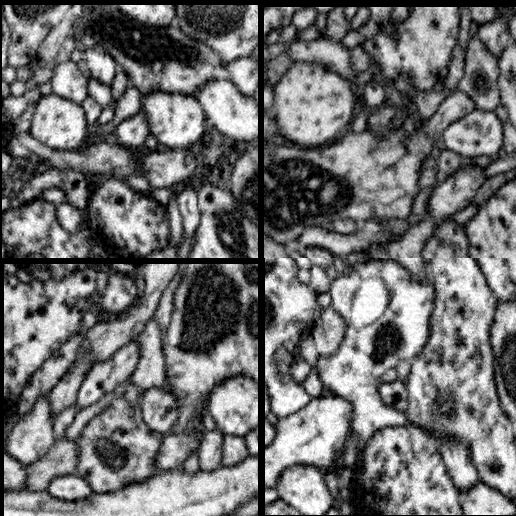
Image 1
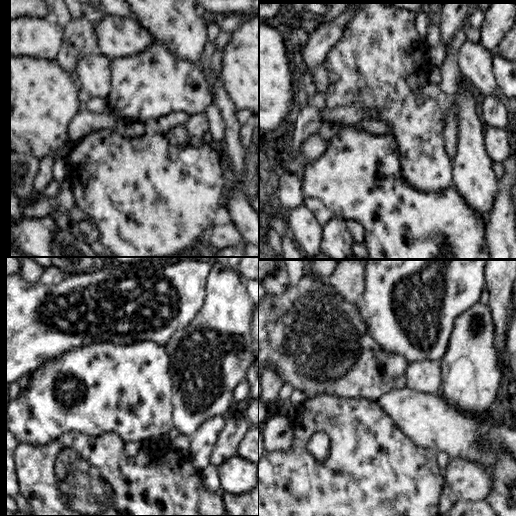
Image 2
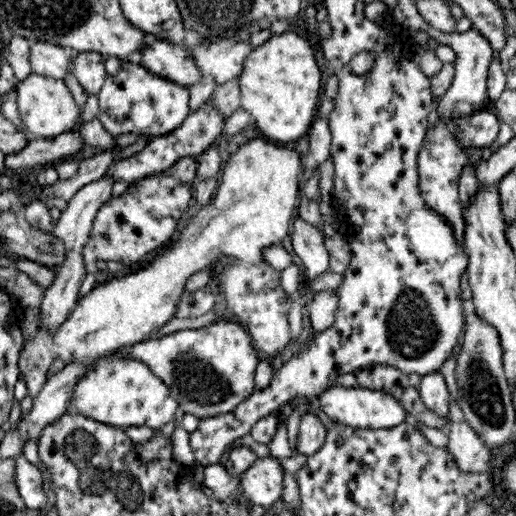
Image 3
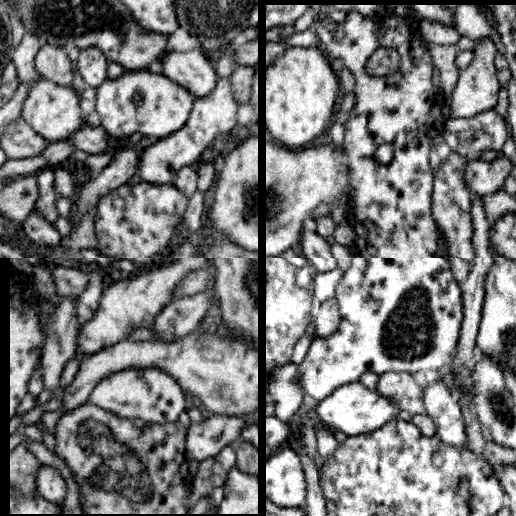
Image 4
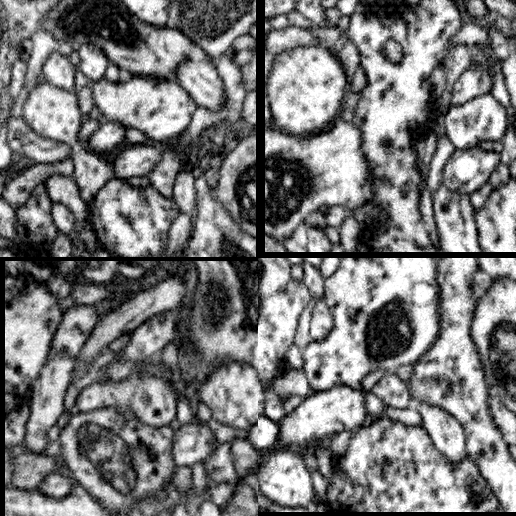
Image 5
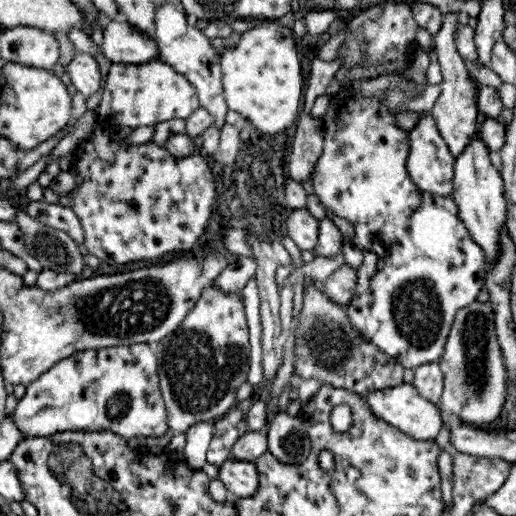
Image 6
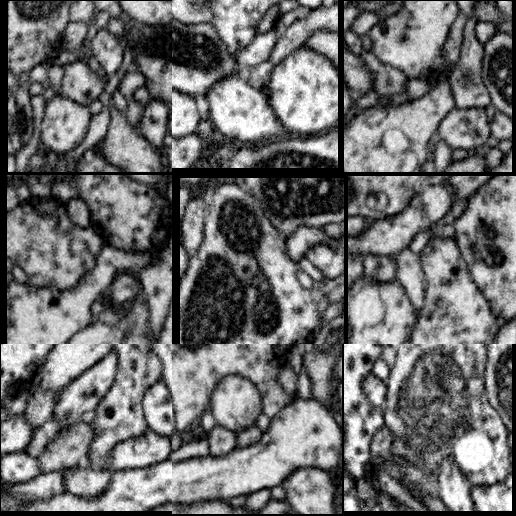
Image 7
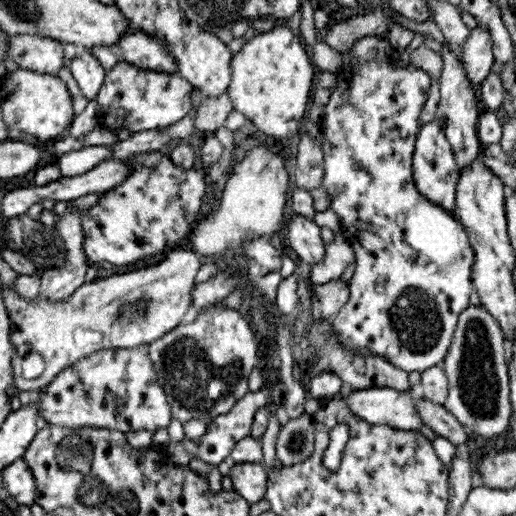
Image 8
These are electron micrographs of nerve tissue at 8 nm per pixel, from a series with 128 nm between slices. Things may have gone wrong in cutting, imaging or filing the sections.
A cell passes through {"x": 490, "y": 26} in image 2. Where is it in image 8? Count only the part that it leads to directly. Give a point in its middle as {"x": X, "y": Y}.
{"x": 477, "y": 58}

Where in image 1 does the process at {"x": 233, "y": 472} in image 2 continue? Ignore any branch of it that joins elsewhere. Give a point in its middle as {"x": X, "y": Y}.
{"x": 304, "y": 487}

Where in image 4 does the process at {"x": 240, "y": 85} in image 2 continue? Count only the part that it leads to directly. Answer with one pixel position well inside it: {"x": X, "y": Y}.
{"x": 297, "y": 94}

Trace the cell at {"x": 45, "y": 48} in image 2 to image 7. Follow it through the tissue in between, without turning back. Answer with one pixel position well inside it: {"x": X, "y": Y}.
{"x": 79, "y": 84}

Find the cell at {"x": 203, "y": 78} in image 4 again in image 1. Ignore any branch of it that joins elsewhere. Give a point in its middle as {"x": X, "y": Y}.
{"x": 238, "y": 116}

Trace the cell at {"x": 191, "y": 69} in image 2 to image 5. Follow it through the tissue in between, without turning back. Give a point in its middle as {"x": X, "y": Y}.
{"x": 159, "y": 107}

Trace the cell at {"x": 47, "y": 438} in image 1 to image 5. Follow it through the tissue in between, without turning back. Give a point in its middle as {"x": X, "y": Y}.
{"x": 48, "y": 393}

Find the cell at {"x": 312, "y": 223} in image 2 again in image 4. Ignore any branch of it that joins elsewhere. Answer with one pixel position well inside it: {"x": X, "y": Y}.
{"x": 315, "y": 251}

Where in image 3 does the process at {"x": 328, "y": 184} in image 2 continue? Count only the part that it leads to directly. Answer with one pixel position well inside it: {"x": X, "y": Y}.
{"x": 400, "y": 301}

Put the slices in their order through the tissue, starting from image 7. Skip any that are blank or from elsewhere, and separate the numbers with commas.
7, 1, 5, 4, 3, 8, 6, 2

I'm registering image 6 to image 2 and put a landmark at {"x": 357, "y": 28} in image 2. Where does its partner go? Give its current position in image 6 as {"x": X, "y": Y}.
{"x": 356, "y": 24}

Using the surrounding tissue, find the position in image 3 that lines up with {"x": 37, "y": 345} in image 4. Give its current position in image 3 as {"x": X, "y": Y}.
{"x": 28, "y": 347}

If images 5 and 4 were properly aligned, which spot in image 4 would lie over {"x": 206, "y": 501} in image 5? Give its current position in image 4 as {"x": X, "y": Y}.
{"x": 210, "y": 497}

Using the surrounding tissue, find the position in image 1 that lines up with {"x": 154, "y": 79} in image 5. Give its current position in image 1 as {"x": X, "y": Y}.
{"x": 159, "y": 85}

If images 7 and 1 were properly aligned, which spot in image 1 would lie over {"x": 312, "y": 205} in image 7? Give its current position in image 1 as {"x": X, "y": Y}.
{"x": 310, "y": 207}

